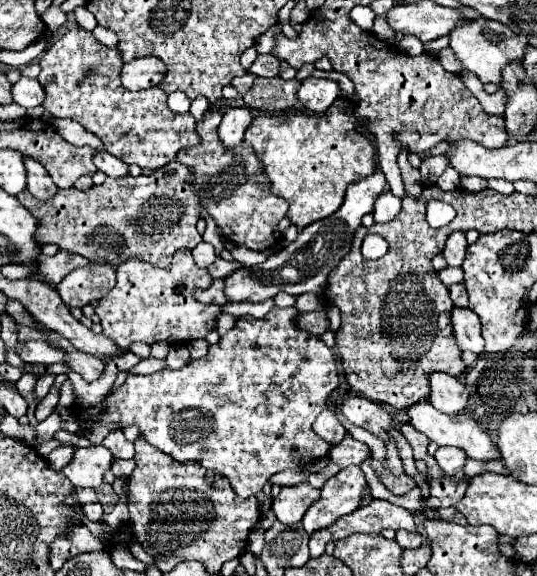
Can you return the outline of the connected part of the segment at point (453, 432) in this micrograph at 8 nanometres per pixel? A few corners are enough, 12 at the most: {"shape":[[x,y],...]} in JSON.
{"shape":[[431,403],[407,407],[409,421],[439,447],[471,459],[501,459],[469,413],[445,415]]}

